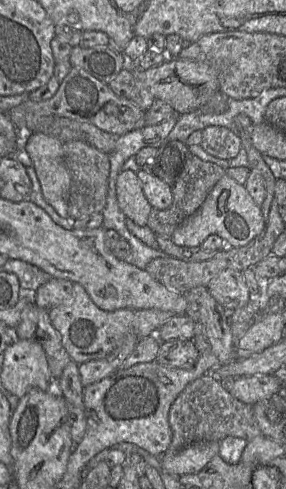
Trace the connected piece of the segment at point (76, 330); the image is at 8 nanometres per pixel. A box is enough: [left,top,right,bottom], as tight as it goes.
[48,283,174,365]

